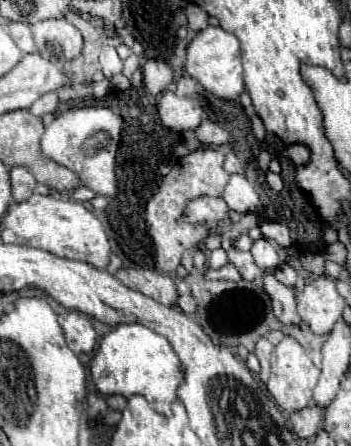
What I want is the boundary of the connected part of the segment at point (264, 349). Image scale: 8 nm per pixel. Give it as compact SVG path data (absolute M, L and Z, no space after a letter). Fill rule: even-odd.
M262 337L258 343L256 343L256 349L254 349L254 353L256 353L256 357L258 357L258 361L260 361L260 379L266 383L268 381L268 377L270 377L270 353L272 353L272 349L274 349L274 343L268 339L268 337Z

